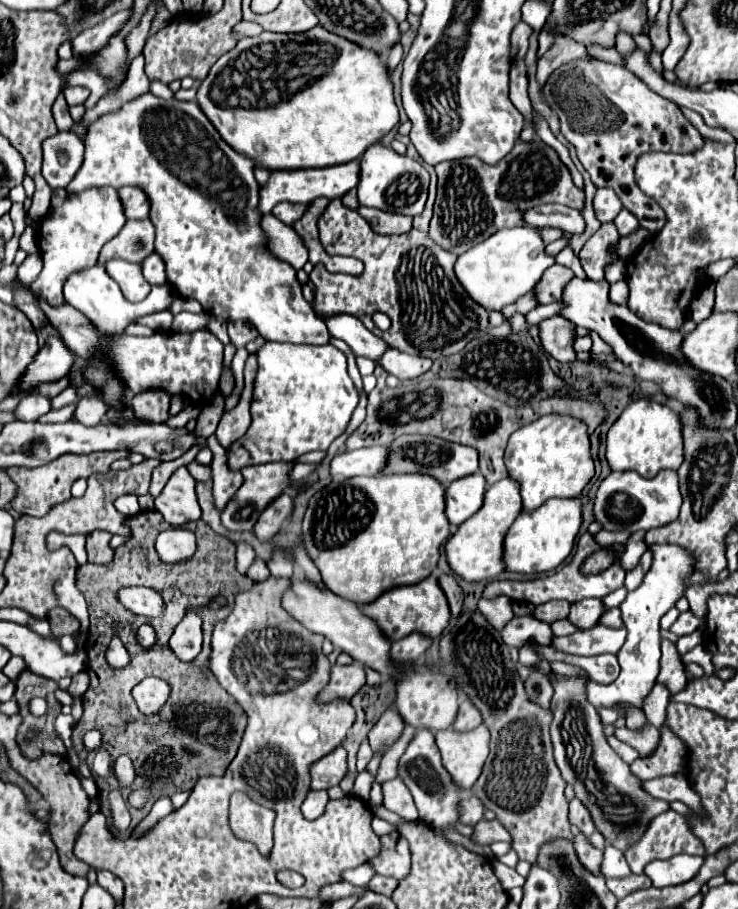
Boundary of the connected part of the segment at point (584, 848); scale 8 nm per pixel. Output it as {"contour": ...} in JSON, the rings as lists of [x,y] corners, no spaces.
{"contour":[[[579,834],[579,836],[575,838],[575,844],[573,844],[573,846],[575,846],[575,854],[577,854],[581,866],[587,868],[587,870],[591,870],[591,874],[601,876],[603,852],[597,850],[597,848],[593,848],[593,846],[589,844],[589,840],[587,840],[583,834]]]}

